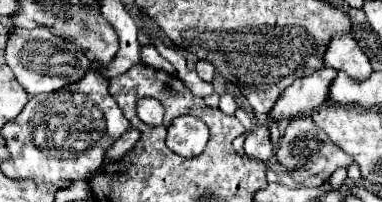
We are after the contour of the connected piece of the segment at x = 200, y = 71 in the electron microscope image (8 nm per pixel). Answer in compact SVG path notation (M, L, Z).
M199 59L195 71L197 71L197 75L199 75L203 81L211 81L211 79L213 79L213 73L215 73L215 67L213 67L211 61L207 61L207 59Z

